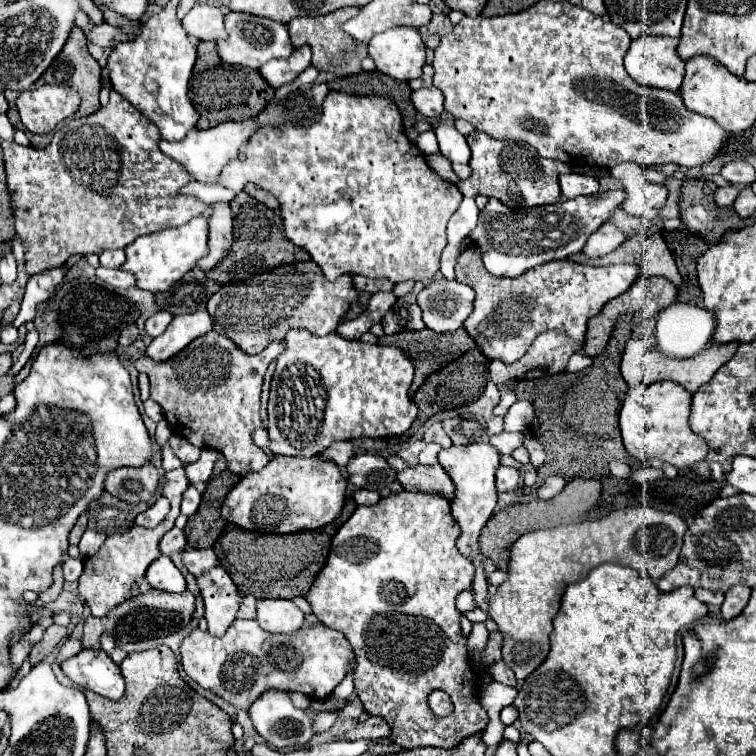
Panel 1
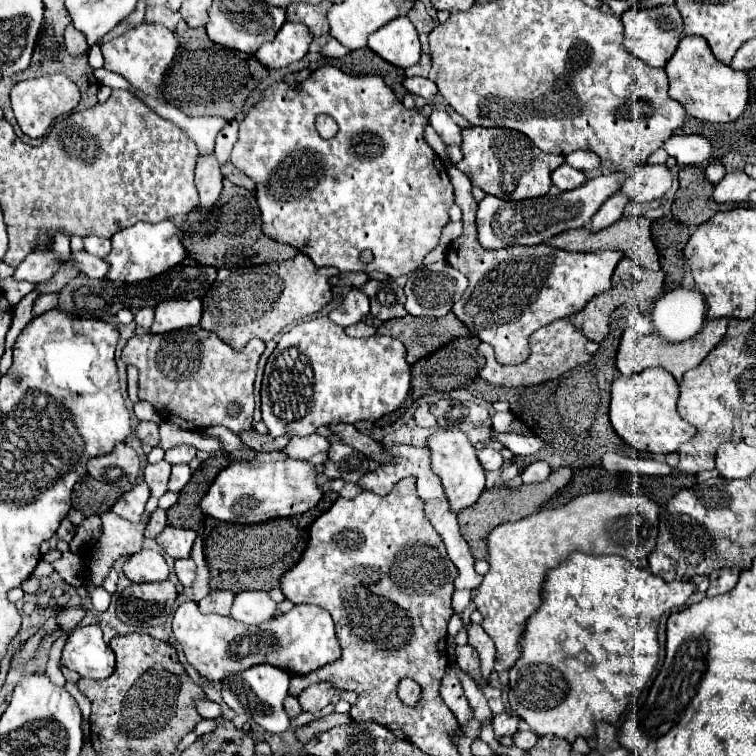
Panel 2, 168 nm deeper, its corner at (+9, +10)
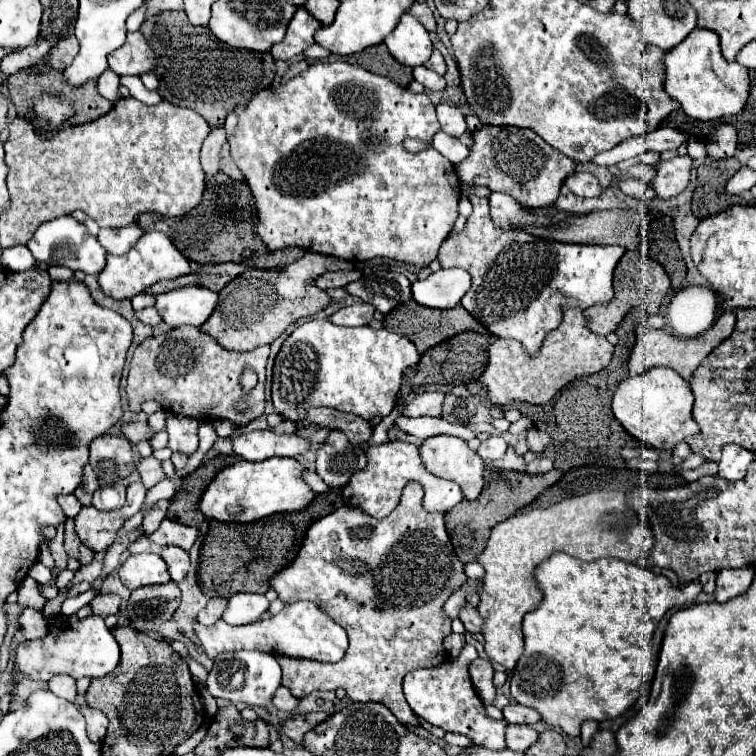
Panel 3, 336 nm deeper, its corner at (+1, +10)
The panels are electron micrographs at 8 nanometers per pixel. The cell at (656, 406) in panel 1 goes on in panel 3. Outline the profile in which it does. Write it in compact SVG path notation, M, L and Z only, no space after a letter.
M652 368L642 376L626 378L614 392L612 412L628 434L654 450L672 450L688 436L698 434L692 418L692 390L672 368Z

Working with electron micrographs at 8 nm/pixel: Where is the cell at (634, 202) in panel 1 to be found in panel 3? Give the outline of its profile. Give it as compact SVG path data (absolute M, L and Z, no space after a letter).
M676 156L668 162L658 162L656 176L652 180L656 198L672 198L684 192L690 180L690 168L692 168L690 156Z

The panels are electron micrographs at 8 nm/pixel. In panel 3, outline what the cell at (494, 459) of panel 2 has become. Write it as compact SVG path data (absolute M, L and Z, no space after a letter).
M490 436L488 440L484 440L478 448L478 456L484 460L484 462L492 462L492 460L498 460L504 456L508 444L502 440L502 438L496 438L496 436Z

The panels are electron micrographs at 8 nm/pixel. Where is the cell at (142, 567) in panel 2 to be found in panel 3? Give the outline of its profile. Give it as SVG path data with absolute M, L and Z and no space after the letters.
M134 554L134 556L130 556L122 564L118 576L120 576L122 584L128 586L130 590L140 588L140 586L148 586L148 584L170 582L168 566L166 566L164 558L158 554Z

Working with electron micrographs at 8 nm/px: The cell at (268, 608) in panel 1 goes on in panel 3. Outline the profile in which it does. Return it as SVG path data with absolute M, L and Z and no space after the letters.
M240 592L230 596L228 610L224 612L224 622L228 624L250 624L260 620L268 612L268 598L264 594L252 594L252 592Z

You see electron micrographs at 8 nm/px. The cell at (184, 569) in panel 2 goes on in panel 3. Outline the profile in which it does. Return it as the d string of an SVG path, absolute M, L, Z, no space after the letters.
M166 546L162 550L162 558L166 560L168 572L170 572L174 582L180 582L180 580L186 578L188 570L190 570L190 556L188 556L188 552L184 552L184 550L176 548L176 546Z

